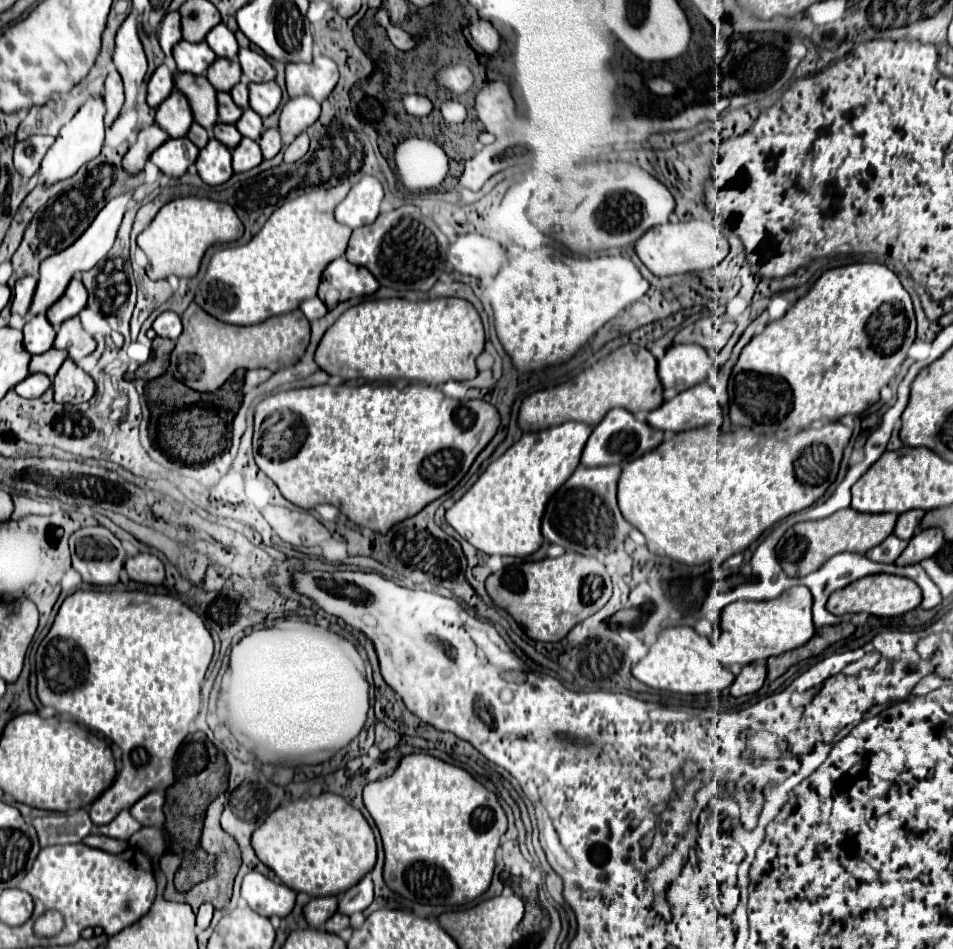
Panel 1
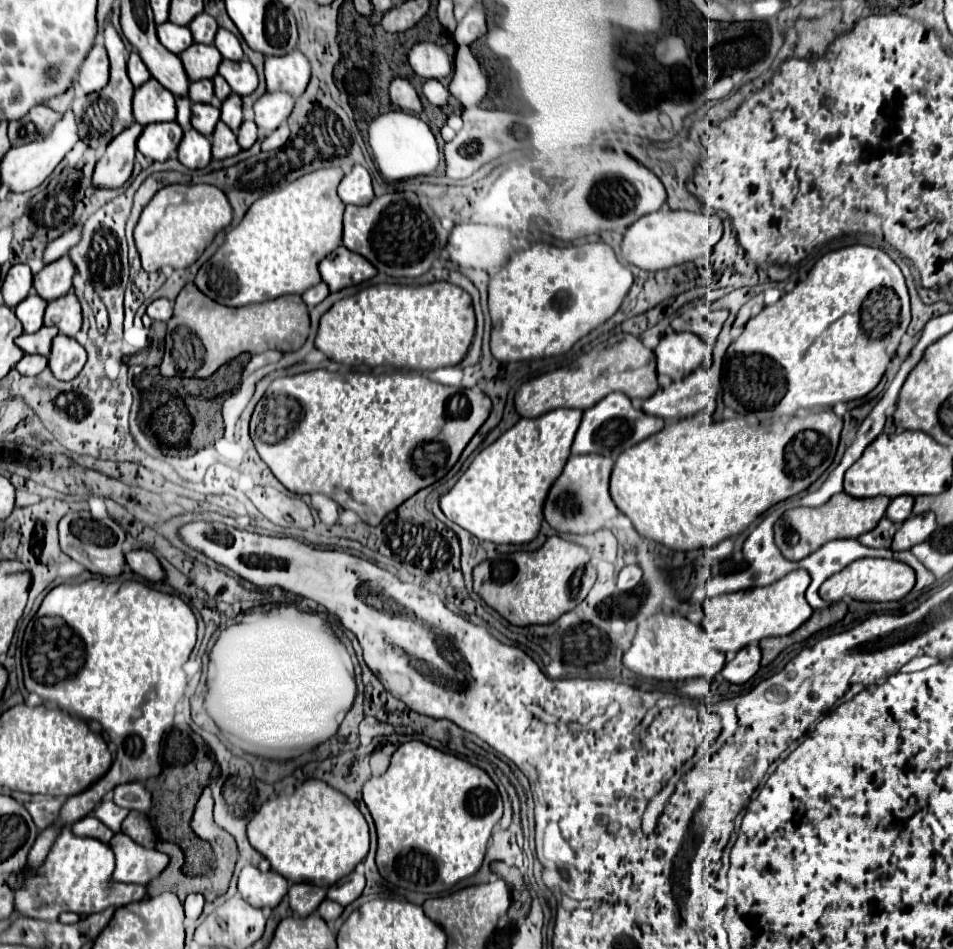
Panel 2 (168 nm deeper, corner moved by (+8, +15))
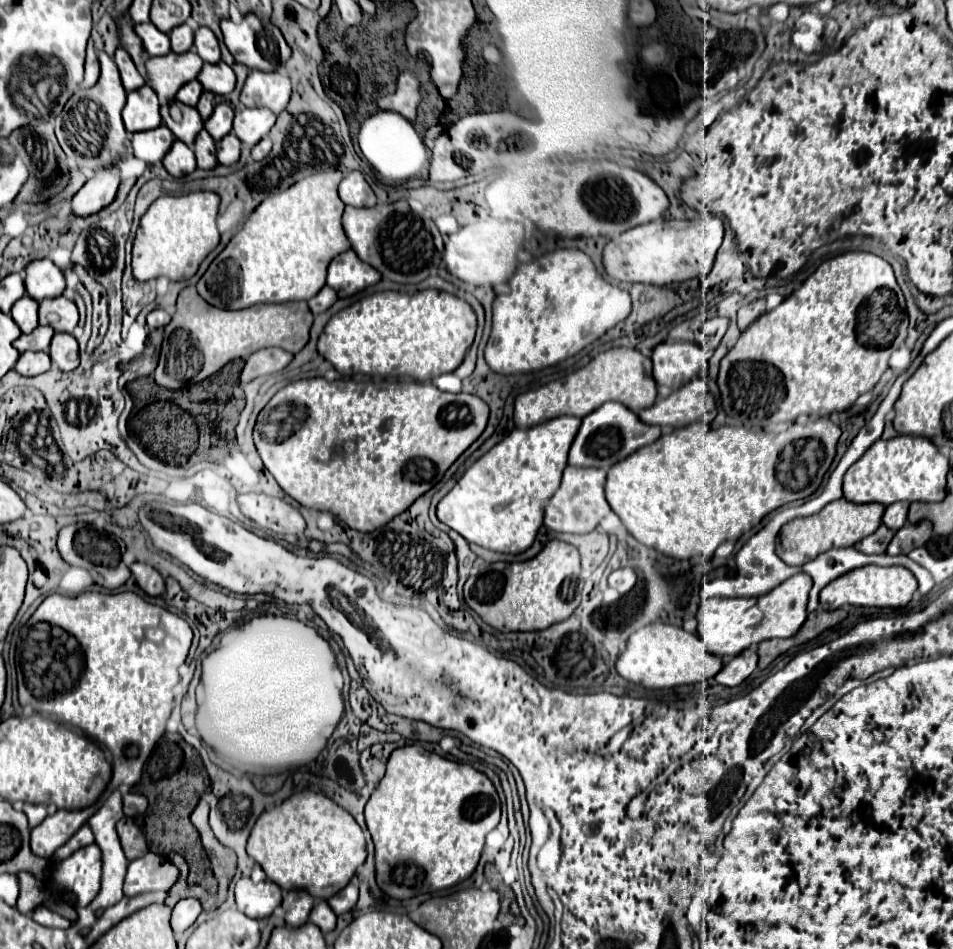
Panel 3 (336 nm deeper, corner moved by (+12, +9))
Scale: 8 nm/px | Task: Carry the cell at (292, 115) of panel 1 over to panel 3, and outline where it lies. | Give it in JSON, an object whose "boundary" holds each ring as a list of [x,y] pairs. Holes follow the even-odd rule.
{"boundary":[[[266,107],[240,109],[234,117],[234,133],[242,141],[242,149],[252,149],[262,137],[270,133],[276,123],[276,113]]]}

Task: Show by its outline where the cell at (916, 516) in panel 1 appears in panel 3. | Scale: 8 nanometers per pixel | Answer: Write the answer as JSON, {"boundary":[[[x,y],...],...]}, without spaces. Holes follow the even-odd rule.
{"boundary":[[[892,503],[892,507],[886,507],[882,523],[888,529],[898,531],[906,523],[906,519],[908,519],[908,507],[910,507],[910,503]]]}

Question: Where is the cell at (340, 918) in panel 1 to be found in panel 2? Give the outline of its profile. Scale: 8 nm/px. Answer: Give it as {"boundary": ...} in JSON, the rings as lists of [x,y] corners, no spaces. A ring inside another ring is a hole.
{"boundary":[[[324,899],[318,907],[318,915],[324,919],[324,921],[334,921],[342,915],[342,905],[338,905],[336,901],[330,901],[330,899]]]}

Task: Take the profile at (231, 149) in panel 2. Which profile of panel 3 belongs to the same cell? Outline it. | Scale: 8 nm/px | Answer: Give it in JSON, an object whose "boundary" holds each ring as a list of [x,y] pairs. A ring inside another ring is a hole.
{"boundary":[[[202,129],[198,134],[198,139],[194,142],[196,161],[200,169],[214,169],[218,165],[216,159],[216,141],[208,135],[206,129]]]}

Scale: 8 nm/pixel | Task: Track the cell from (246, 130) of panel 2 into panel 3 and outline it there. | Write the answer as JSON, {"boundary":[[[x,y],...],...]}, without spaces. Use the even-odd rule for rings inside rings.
{"boundary":[[[234,133],[218,141],[218,159],[220,165],[234,165],[240,159],[240,139]]]}

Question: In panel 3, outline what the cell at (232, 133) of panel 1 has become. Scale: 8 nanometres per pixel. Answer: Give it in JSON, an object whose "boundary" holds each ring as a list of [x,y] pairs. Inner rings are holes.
{"boundary":[[[174,101],[174,105],[164,105],[162,119],[176,135],[176,139],[188,143],[188,147],[194,147],[198,133],[204,129],[204,119],[196,111],[196,107],[182,105],[180,101]]]}

